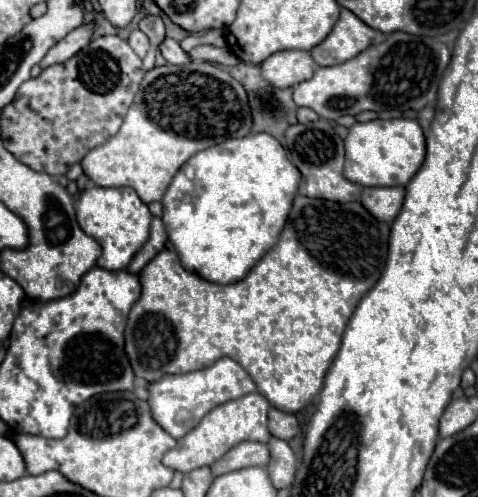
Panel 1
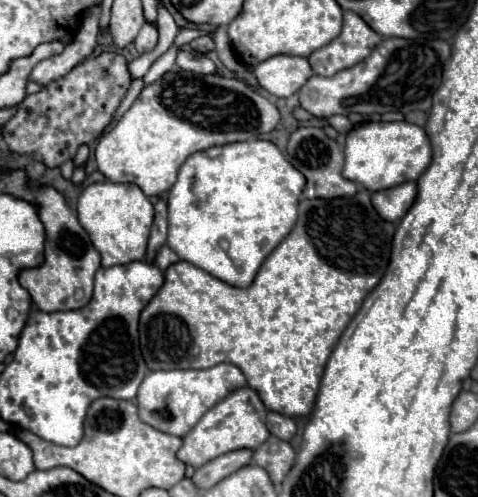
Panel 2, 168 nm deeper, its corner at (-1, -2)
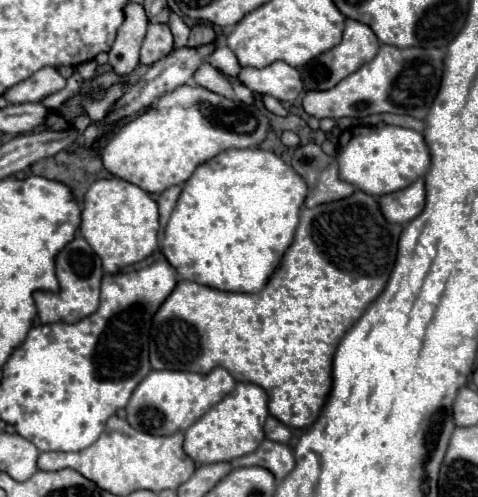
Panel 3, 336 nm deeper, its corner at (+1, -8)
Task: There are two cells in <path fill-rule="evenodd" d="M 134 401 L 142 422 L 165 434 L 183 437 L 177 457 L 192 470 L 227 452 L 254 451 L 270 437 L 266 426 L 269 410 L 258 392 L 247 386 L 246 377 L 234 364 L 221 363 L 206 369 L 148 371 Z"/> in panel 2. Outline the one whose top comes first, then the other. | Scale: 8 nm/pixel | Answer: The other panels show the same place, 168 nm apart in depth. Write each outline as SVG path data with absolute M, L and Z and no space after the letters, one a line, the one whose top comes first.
M229 363L216 364L206 369L148 371L139 384L134 401L142 422L165 434L183 437L212 406L221 402L230 392L246 385L247 380L241 370Z
M247 385L238 388L212 406L192 430L183 436L182 447L178 449L177 457L195 470L227 452L241 449L254 451L270 437L270 431L266 426L268 412L256 390Z

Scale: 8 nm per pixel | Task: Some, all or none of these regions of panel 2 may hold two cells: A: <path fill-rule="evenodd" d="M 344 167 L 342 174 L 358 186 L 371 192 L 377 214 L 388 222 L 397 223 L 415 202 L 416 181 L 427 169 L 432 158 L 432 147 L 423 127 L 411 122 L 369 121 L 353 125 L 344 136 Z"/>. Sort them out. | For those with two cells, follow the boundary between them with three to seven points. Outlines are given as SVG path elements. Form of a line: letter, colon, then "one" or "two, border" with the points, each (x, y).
A: two, border (415, 181), (403, 181), (398, 185), (371, 193)

